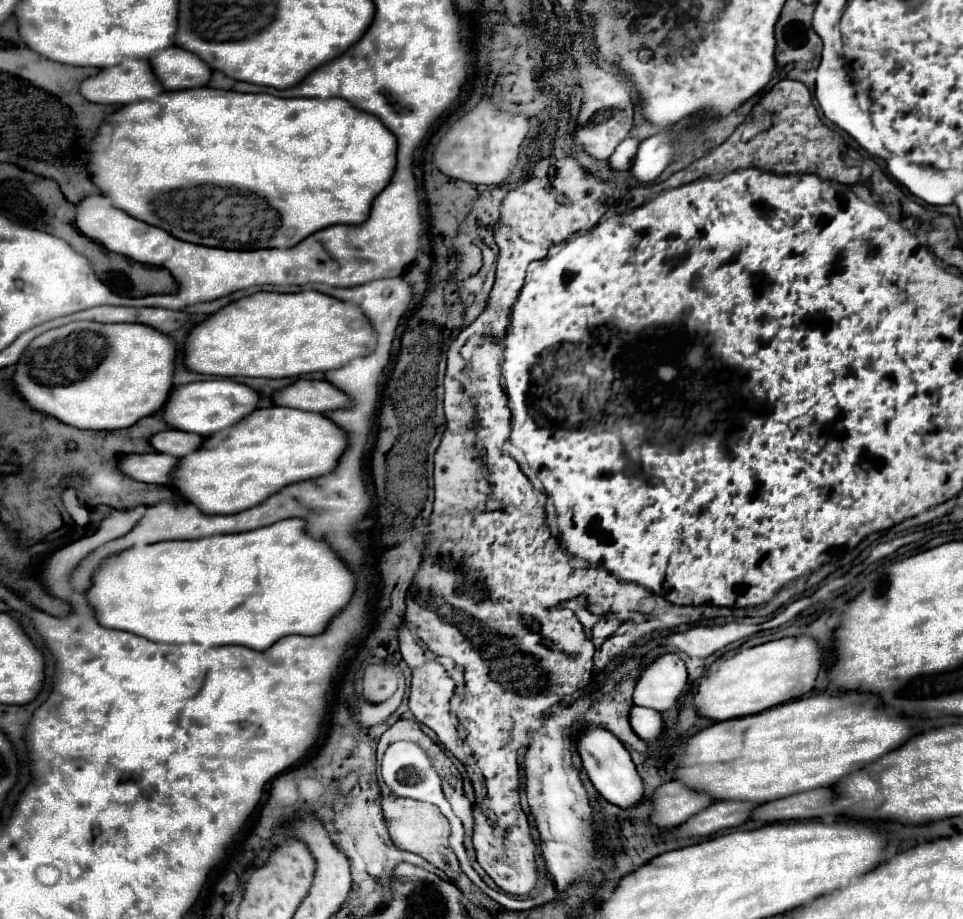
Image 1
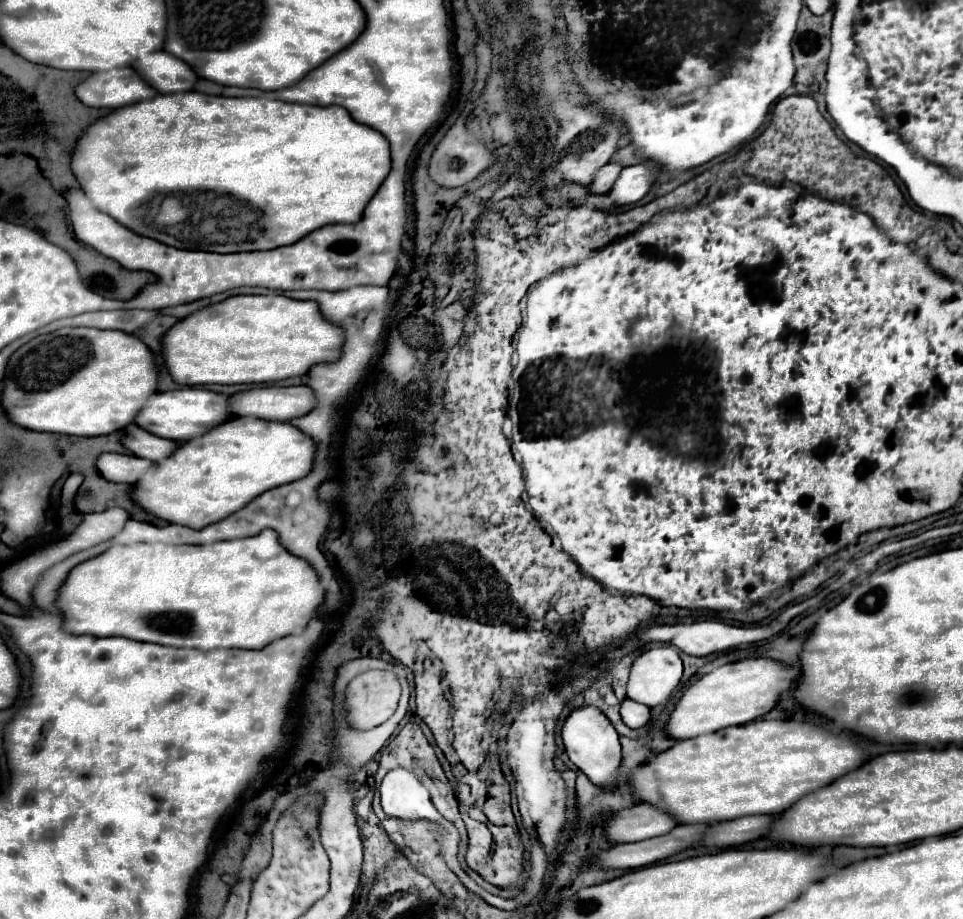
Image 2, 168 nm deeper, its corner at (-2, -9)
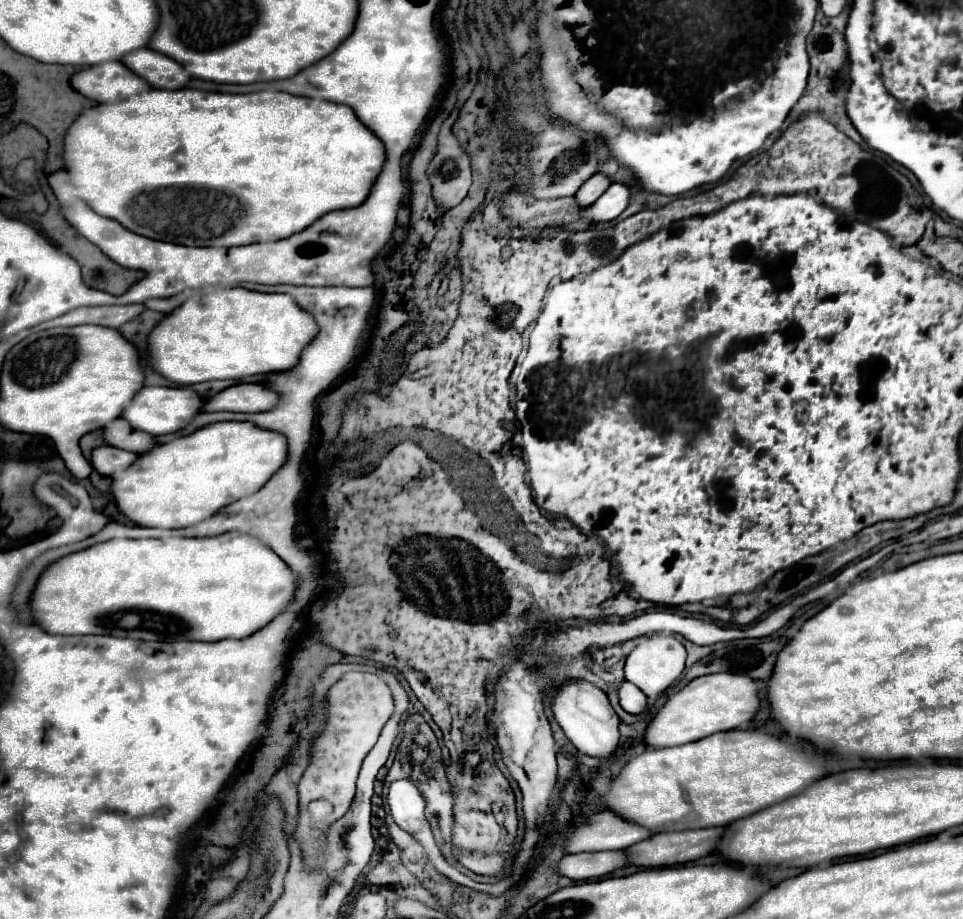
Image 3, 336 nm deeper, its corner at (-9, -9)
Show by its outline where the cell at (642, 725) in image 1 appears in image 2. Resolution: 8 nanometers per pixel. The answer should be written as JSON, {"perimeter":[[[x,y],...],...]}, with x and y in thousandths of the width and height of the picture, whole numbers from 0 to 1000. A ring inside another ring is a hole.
{"perimeter":[[[649,761],[647,767],[645,767],[645,780],[647,780],[647,787],[655,793],[664,793],[668,789],[672,789],[674,785],[674,769],[666,767],[666,765],[659,765],[655,761]]]}

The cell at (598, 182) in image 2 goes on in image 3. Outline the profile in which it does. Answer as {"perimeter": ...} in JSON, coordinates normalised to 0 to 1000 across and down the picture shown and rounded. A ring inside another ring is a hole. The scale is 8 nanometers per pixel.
{"perimeter":[[[623,188],[615,190],[596,212],[596,217],[600,217],[600,225],[615,223],[631,206],[631,201],[633,201],[633,195],[629,190],[623,190]]]}

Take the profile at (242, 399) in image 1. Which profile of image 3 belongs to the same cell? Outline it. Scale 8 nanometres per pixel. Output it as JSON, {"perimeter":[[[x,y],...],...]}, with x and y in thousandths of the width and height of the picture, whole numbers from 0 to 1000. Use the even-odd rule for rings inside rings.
{"perimeter":[[[147,421],[135,439],[131,439],[131,447],[127,447],[127,456],[143,465],[143,469],[154,469],[156,473],[172,473],[191,467],[204,449],[210,445],[210,432],[195,421]]]}

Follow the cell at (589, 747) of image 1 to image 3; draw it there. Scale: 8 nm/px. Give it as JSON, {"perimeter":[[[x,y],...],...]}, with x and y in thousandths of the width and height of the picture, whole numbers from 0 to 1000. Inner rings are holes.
{"perimeter":[[[604,739],[586,741],[573,758],[573,776],[579,789],[586,793],[588,802],[598,811],[602,819],[609,819],[613,824],[633,824],[640,817],[644,806],[644,782],[633,769],[631,758],[615,743],[609,743]]]}

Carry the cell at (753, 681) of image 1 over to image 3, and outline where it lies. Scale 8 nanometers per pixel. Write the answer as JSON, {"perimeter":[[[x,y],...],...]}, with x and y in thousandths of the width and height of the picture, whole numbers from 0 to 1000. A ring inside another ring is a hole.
{"perimeter":[[[741,732],[741,734],[723,737],[687,767],[687,771],[671,791],[669,806],[679,815],[712,811],[748,795],[758,795],[768,791],[771,787],[779,785],[785,778],[787,767],[789,767],[787,745],[777,734]]]}

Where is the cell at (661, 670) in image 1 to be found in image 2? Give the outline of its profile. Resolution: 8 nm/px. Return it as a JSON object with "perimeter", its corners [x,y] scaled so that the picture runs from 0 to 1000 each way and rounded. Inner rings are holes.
{"perimeter":[[[678,704],[664,713],[655,726],[651,758],[682,769],[699,758],[709,734],[709,721],[699,704]]]}

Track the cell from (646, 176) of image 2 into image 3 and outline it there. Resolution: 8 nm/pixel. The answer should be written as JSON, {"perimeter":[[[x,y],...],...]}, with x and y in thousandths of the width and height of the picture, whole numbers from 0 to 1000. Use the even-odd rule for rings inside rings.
{"perimeter":[[[636,199],[625,214],[619,217],[613,225],[609,225],[609,236],[615,243],[631,243],[638,240],[652,223],[654,208],[648,199]]]}

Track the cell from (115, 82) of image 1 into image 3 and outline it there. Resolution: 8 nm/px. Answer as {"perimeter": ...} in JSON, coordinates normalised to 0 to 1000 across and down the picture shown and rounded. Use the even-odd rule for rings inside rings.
{"perimeter":[[[125,66],[104,69],[102,73],[85,75],[75,82],[73,90],[87,106],[98,108],[102,112],[131,108],[135,103],[156,97],[156,92],[147,84],[139,82]]]}

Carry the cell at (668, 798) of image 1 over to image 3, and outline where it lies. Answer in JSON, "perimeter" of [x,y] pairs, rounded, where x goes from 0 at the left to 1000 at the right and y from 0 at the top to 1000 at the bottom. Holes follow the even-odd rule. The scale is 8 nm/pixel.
{"perimeter":[[[623,882],[598,900],[586,915],[588,928],[642,926],[673,913],[677,906],[660,896],[648,893],[636,882]]]}

